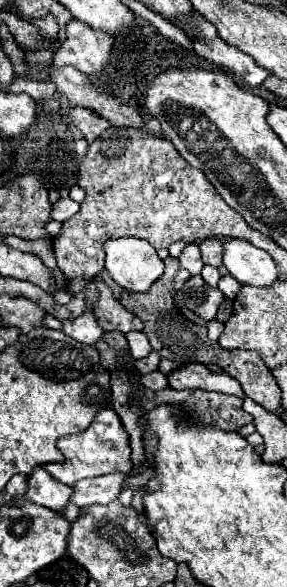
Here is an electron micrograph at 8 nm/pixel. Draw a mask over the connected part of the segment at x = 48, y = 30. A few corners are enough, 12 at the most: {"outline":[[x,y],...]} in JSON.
{"outline":[[54,16],[32,22],[48,38],[56,38],[58,24]]}

